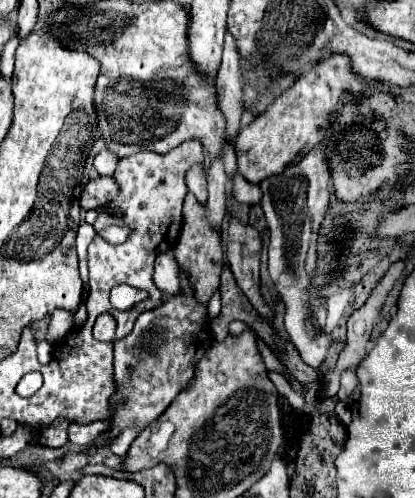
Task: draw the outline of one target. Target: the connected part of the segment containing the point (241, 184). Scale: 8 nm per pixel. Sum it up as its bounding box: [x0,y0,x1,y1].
[231,174,261,204]

